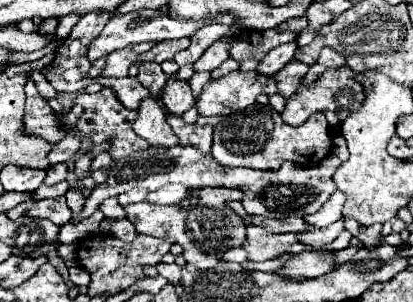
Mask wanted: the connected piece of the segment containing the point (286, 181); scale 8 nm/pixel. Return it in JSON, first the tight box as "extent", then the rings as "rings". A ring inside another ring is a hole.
{"extent":[72,147,342,221],"rings":[[[148,147],[146,151],[136,151],[124,159],[120,159],[108,173],[108,179],[102,185],[96,185],[90,197],[86,199],[84,211],[72,221],[80,221],[84,217],[90,217],[104,199],[118,197],[120,193],[126,193],[130,189],[158,189],[168,183],[184,183],[188,189],[200,189],[200,187],[226,187],[226,189],[240,189],[244,193],[242,203],[246,213],[250,215],[262,215],[262,217],[304,217],[310,213],[316,213],[328,197],[336,191],[336,185],[332,181],[334,171],[340,167],[342,161],[338,157],[328,155],[322,165],[318,167],[300,167],[292,161],[286,161],[278,173],[262,173],[256,169],[244,169],[244,167],[222,167],[210,153],[204,153],[196,147]]]}

